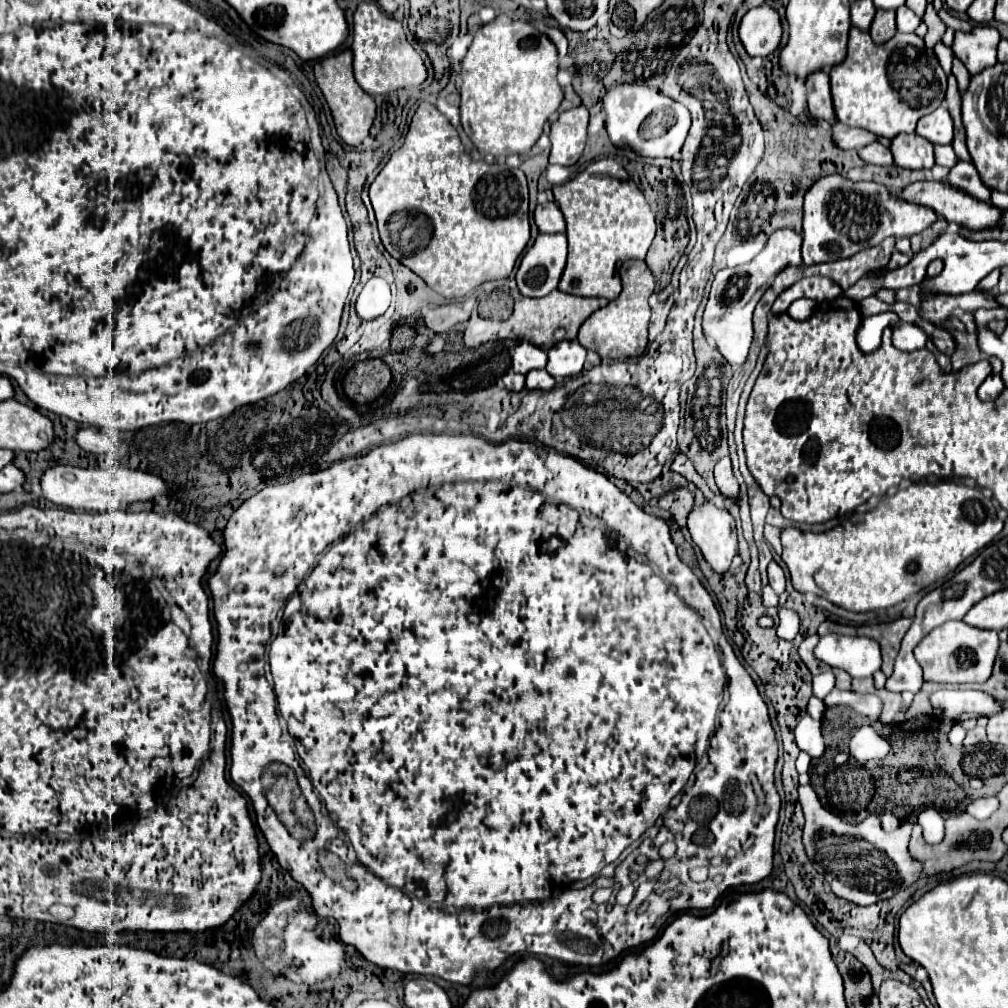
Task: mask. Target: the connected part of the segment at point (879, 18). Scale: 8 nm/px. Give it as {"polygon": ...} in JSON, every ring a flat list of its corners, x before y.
{"polygon":[[891,9,889,11,877,11,869,33,871,33,875,43,889,41,897,33,897,29,895,29,895,11,891,11]]}

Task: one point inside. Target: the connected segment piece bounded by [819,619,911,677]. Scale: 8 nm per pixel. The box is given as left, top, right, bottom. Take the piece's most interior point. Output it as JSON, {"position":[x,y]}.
{"position":[888,635]}

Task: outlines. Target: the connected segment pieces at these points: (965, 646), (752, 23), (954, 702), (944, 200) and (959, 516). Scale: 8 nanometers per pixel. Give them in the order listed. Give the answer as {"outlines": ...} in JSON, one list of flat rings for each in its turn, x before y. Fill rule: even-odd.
{"outlines":[[[949,621,939,629,933,629,917,647,915,659,921,663,925,681,937,683,985,683,991,675,999,649,997,631,983,631,963,621]],[[769,5,749,9,739,25,739,37,751,57,767,57,779,47,783,35,781,17]],[[941,689,941,693,931,695,933,707,945,707,945,719,953,719,959,713,979,713,979,715,995,715,1001,711,999,703,977,691,953,691,953,689]],[[917,181,915,185,909,185,907,189,903,189,901,195,897,195,899,199,907,199,911,203,917,205,925,205,931,207,937,215,945,217,949,223,957,223,957,225,965,225,971,229,983,229,983,227,993,227,999,221,999,209,991,203,983,203,983,201,975,201,975,197,963,193,961,189,951,187,949,183,941,183,941,181]],[[969,477,960,478,968,479,969,484,937,481,919,485,919,481,901,481,903,485,915,485,883,497,871,511,853,513,845,523,825,533,787,527,781,533,781,559,789,567,793,587,801,593,814,591,831,603,835,603,837,591,843,589,843,593,839,593,843,605,839,607,865,613,893,607,911,593,943,579,967,557,991,545,1003,529,1004,520,997,517,997,509,1002,507,993,496,989,498,981,493,981,488,987,487,979,487,979,483]]]}

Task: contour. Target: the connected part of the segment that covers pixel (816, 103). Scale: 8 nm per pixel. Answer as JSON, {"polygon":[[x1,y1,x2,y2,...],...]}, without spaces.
{"polygon":[[817,69,809,73,805,79,805,89,811,117,835,123,835,111,831,105,831,89,829,89,829,71]]}

